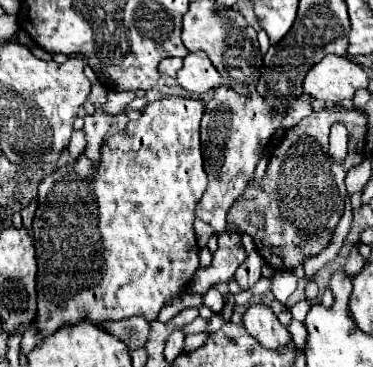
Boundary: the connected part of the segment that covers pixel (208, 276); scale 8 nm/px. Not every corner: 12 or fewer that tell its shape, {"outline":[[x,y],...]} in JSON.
{"outline":[[236,232],[218,234],[210,268],[196,270],[188,288],[204,294],[230,282],[246,252]]}

